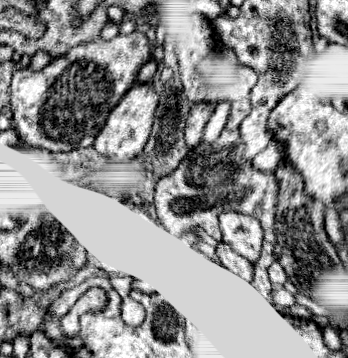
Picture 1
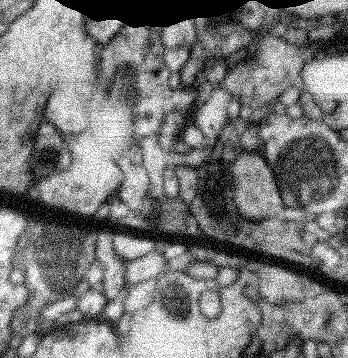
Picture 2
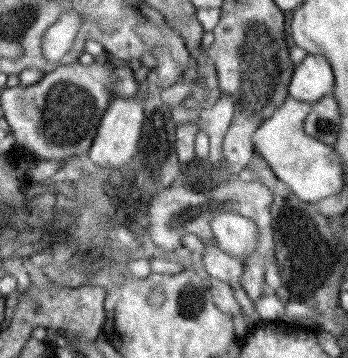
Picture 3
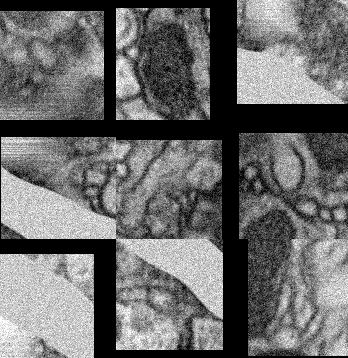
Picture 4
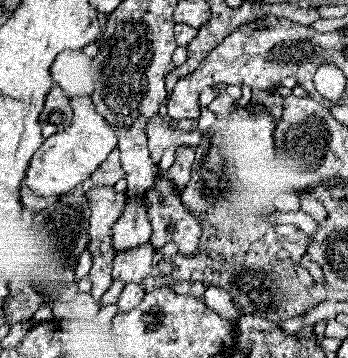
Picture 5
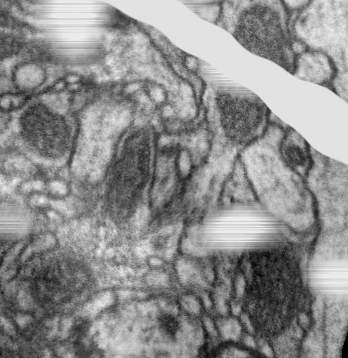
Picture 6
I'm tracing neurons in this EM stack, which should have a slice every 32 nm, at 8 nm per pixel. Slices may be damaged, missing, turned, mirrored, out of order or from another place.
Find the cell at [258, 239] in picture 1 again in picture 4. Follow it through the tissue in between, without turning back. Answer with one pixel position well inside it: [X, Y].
[325, 258]

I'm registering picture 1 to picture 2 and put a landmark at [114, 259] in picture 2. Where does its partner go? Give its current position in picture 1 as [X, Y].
[259, 257]

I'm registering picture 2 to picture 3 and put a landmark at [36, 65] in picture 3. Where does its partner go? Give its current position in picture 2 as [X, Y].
[344, 121]

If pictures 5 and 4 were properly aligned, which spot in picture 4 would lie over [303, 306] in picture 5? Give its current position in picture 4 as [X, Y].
[54, 165]

